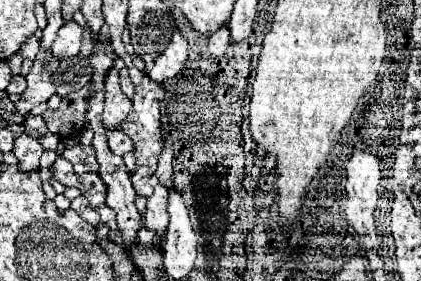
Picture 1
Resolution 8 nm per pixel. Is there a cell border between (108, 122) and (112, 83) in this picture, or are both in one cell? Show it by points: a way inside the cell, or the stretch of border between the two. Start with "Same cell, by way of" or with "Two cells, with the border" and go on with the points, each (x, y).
Same cell, by way of (111, 105)

